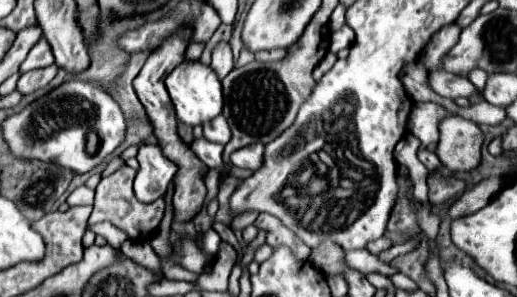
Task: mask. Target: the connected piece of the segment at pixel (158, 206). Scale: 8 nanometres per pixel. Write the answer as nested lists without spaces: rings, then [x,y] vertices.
[[[122,166],[118,168],[114,174],[102,178],[102,182],[96,188],[96,200],[94,200],[94,210],[88,218],[88,224],[98,224],[98,222],[112,222],[114,226],[122,228],[130,240],[150,240],[154,230],[158,228],[162,216],[164,216],[164,198],[150,202],[150,204],[142,204],[136,200],[133,191],[134,176],[136,176],[136,169],[130,166]]]

